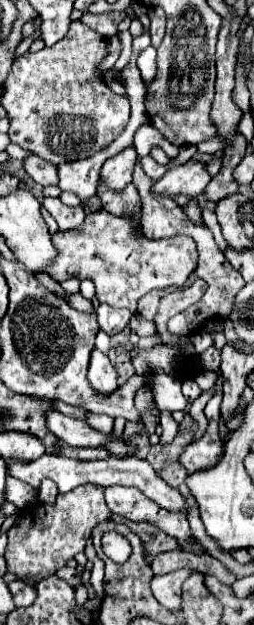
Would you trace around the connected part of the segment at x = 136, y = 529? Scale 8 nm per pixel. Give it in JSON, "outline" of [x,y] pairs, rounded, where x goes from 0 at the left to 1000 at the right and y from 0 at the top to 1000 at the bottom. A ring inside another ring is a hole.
{"outline":[[[437,822],[437,830],[465,837],[492,837],[524,853],[539,853],[563,866],[563,878],[571,878],[571,891],[579,891],[579,901],[594,904],[602,894],[626,888],[626,885],[650,885],[650,882],[673,882],[673,878],[705,878],[713,872],[697,869],[697,862],[650,856],[626,843],[610,843],[602,837],[571,837],[571,834],[508,834],[504,830],[476,827],[461,822]]]}

